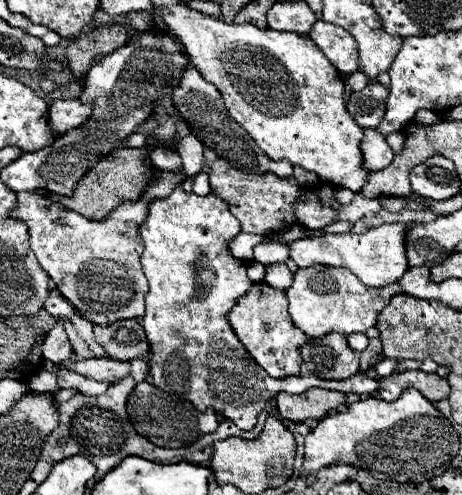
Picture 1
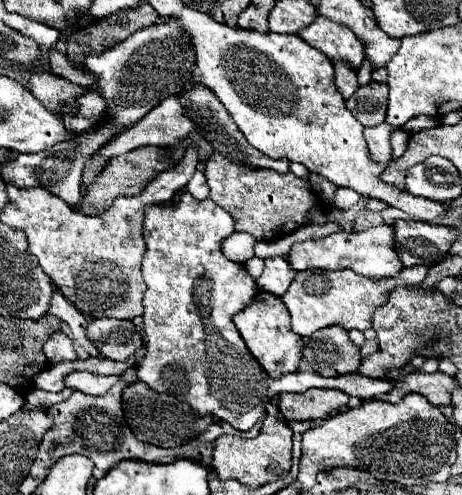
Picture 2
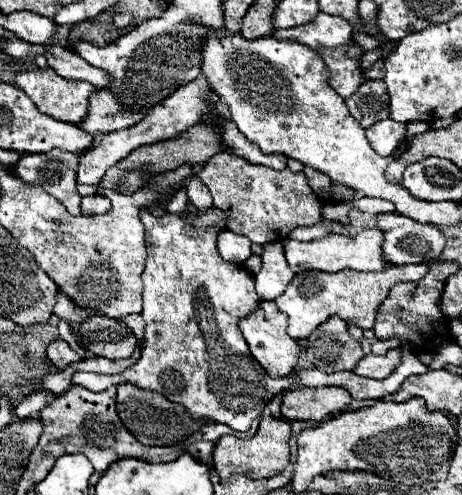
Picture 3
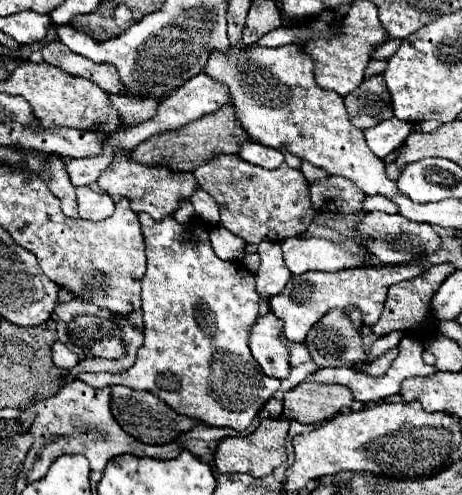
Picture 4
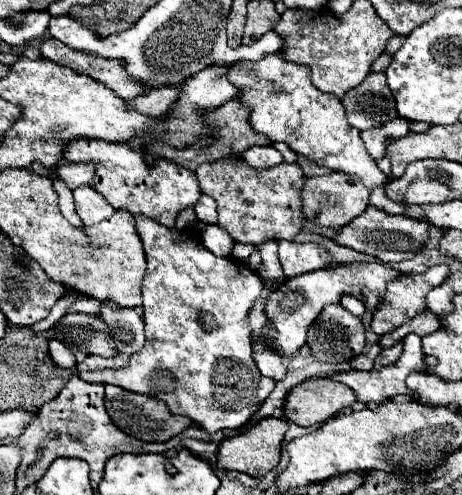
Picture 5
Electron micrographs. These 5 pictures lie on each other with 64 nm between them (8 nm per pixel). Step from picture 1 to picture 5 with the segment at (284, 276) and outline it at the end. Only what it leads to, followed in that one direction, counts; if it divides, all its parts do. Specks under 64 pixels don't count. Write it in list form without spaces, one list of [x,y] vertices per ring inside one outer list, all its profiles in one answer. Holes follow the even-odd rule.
[[[264,242],[262,244],[262,250],[260,250],[262,252],[262,270],[258,270],[258,274],[262,276],[262,280],[284,282],[276,248],[278,248],[276,242]]]

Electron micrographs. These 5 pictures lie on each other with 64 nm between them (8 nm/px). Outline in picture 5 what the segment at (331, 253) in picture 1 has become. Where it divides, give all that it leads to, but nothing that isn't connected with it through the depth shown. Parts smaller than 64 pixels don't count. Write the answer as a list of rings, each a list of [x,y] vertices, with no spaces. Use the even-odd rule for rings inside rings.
[[[288,240],[278,242],[278,258],[282,264],[282,272],[286,278],[294,278],[304,272],[320,270],[324,266],[332,266],[330,254],[322,250],[318,244],[294,244]]]

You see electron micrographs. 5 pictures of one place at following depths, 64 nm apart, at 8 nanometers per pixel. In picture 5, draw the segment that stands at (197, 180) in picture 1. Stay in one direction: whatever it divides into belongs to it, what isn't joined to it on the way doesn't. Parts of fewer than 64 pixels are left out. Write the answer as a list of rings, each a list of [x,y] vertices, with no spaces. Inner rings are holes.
[[[206,194],[200,196],[194,212],[196,212],[196,216],[198,216],[202,222],[206,222],[206,224],[214,224],[214,222],[216,222],[216,216],[218,216],[218,214],[216,214],[216,202],[214,202],[210,196],[206,196]]]

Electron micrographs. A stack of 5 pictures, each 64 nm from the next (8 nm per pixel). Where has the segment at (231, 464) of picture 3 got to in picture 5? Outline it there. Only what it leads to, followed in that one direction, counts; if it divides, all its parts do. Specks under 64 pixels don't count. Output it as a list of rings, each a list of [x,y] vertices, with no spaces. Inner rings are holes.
[[[274,416],[262,418],[248,432],[222,440],[220,450],[218,450],[218,466],[226,468],[226,470],[244,472],[254,478],[268,474],[272,468],[276,468],[276,464],[280,460],[280,450],[282,450],[282,440],[284,440],[286,430],[288,430],[288,422],[284,418],[274,418]]]

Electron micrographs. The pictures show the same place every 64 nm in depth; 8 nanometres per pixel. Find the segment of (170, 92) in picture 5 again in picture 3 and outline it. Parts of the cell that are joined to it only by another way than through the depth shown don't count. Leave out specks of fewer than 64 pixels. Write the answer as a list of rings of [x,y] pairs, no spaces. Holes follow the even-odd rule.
[[[98,90],[96,96],[92,96],[92,112],[88,112],[88,120],[84,120],[82,128],[92,134],[130,128],[138,124],[144,114],[144,110],[130,110],[120,104],[112,92]]]

